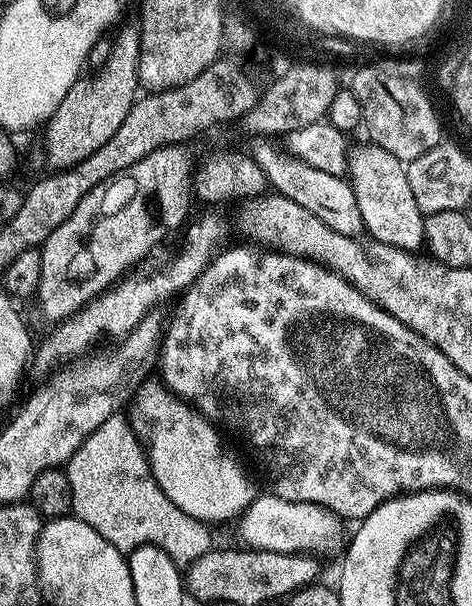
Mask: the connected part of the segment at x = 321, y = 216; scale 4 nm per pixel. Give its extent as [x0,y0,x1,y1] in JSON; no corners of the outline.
[254,140,365,238]

